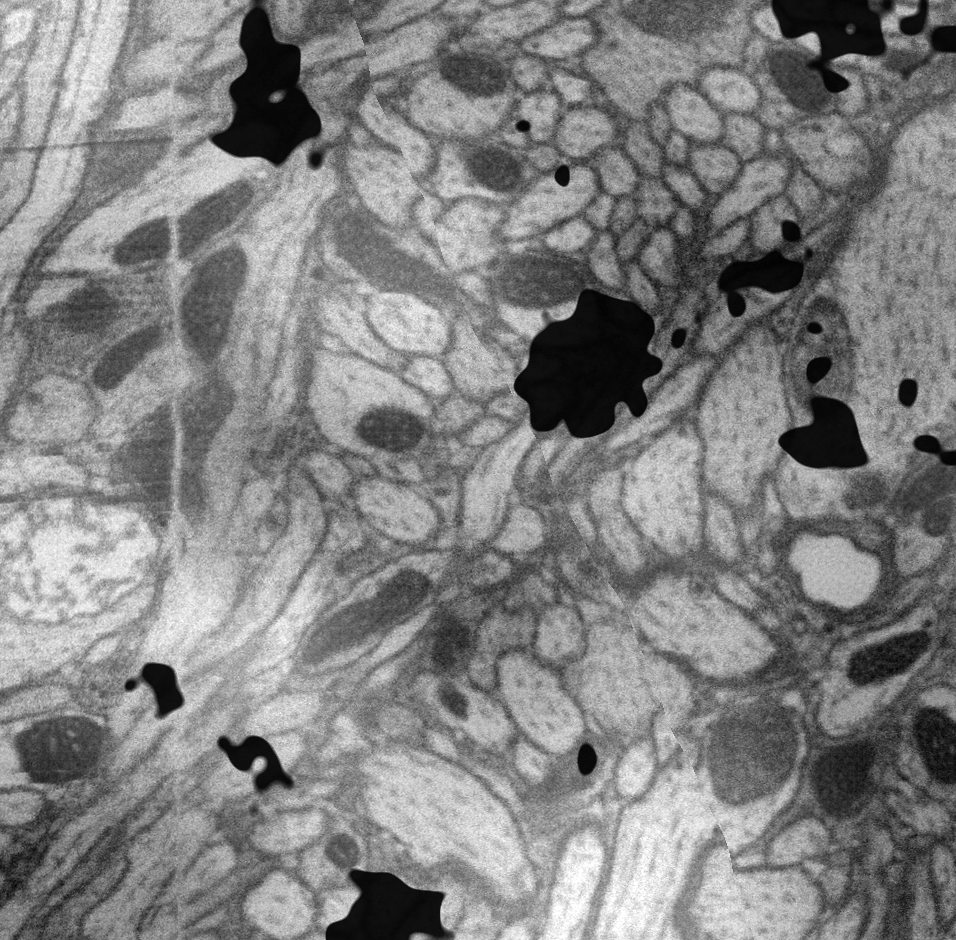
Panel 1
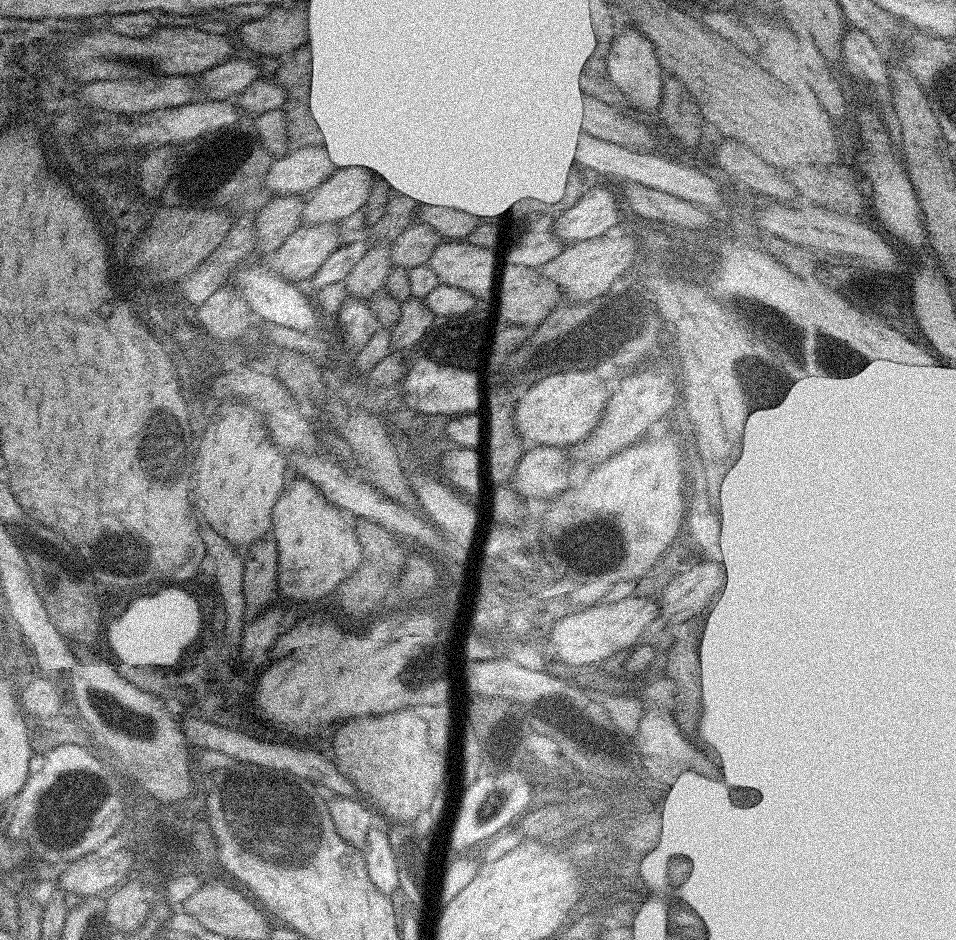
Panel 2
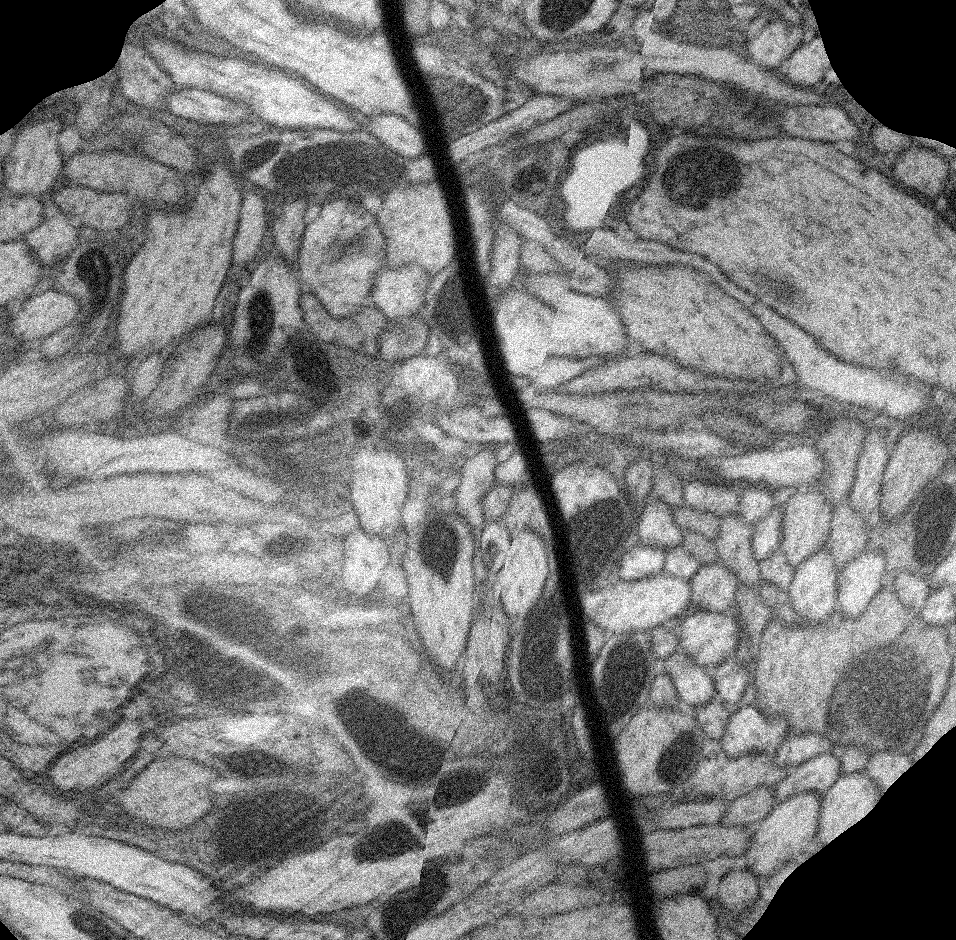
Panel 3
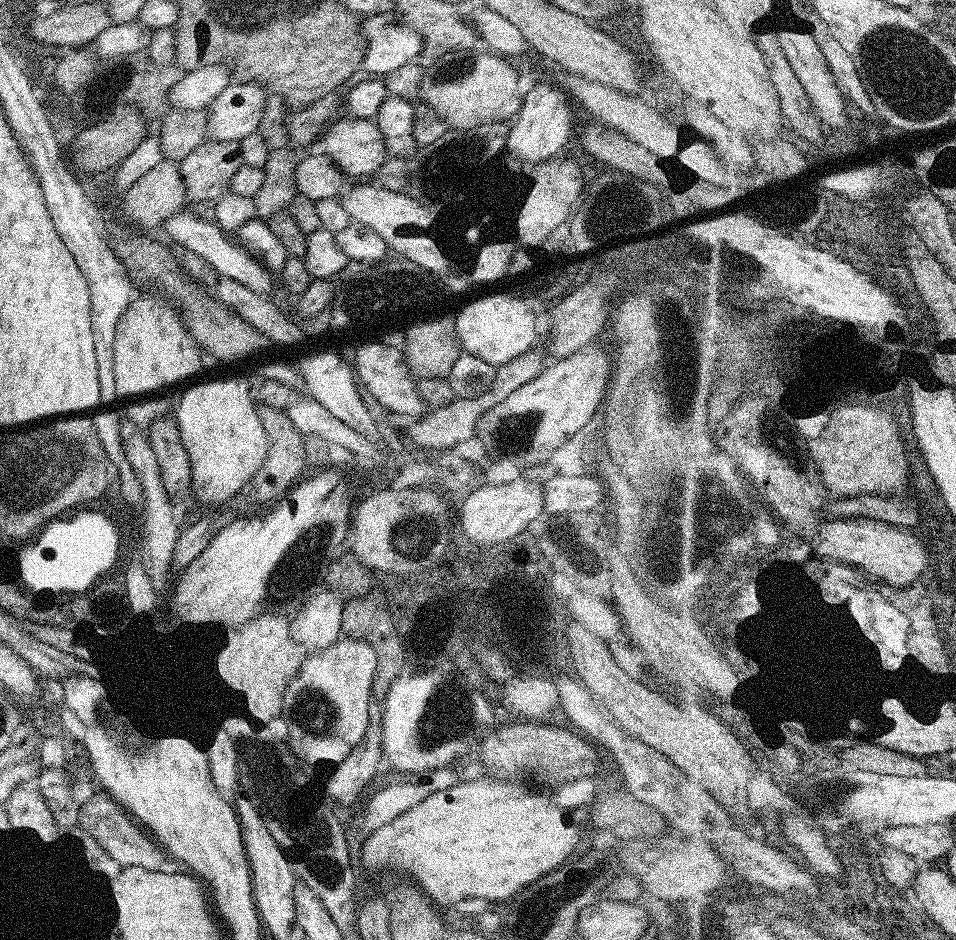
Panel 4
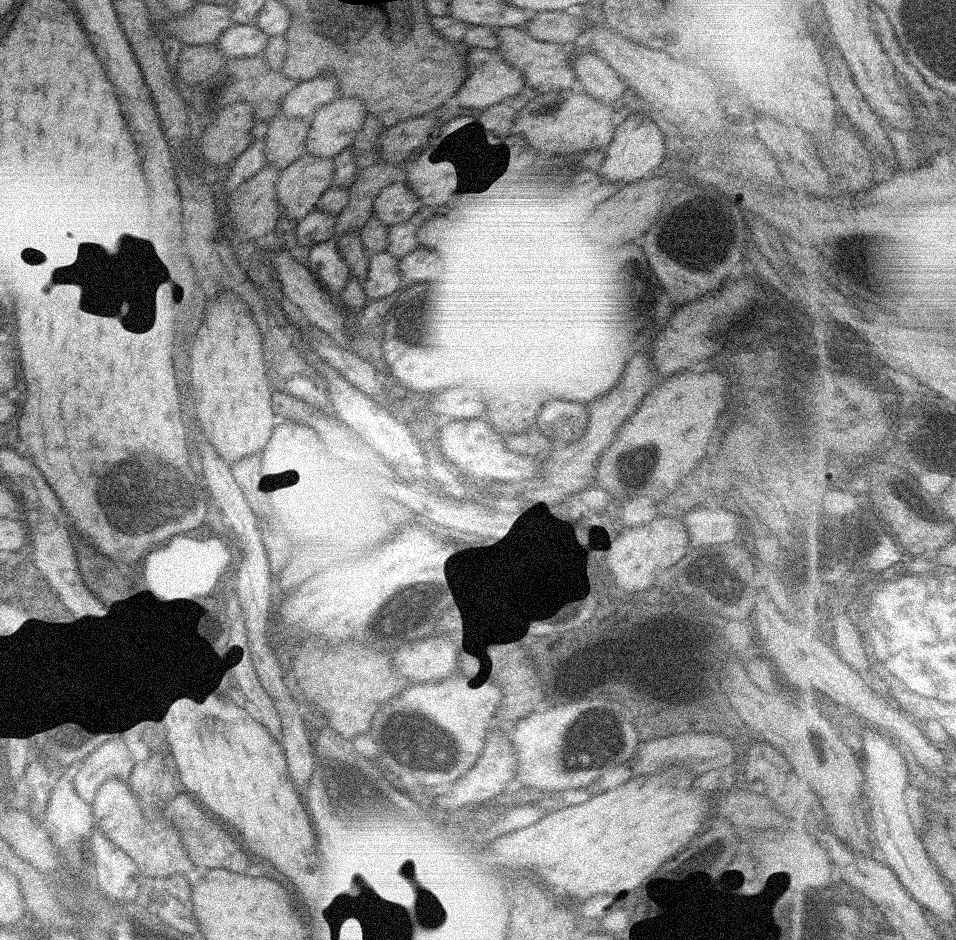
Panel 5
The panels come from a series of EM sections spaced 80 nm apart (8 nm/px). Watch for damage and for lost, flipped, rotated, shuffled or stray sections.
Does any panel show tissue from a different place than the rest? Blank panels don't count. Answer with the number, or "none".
none

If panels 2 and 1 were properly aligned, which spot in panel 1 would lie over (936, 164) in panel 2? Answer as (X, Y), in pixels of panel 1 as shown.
(44, 35)

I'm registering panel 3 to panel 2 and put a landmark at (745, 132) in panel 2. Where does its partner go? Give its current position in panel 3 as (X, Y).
(609, 922)

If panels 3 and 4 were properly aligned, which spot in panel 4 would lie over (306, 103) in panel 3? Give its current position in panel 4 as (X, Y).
(266, 875)

